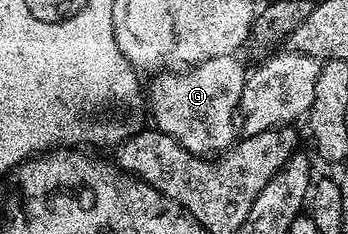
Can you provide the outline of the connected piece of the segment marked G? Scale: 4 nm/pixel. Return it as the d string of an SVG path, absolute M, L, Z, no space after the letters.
M237 55L217 56L185 70L159 71L153 77L155 80L150 84L150 96L148 92L148 116L150 108L150 116L154 119L153 127L159 132L168 134L177 144L184 146L184 150L197 156L210 158L215 154L225 152L236 140L234 128L236 132L236 117L239 115L238 103L248 75L248 68L245 68L238 59Z

